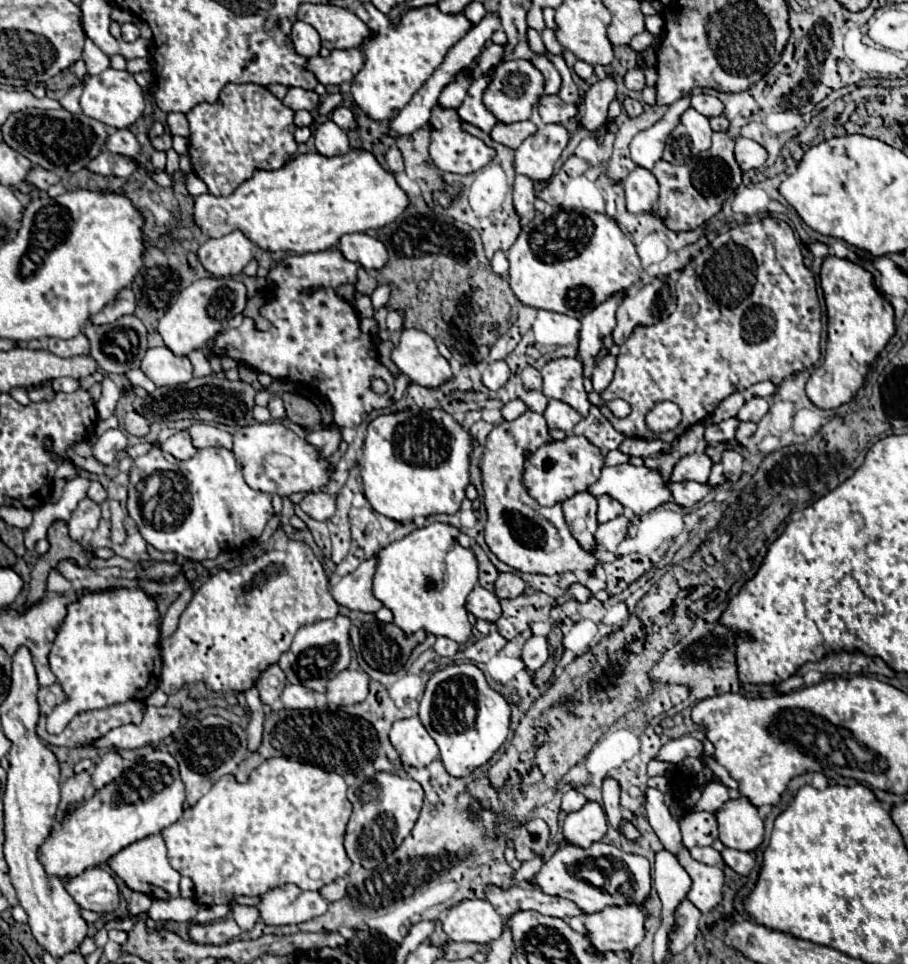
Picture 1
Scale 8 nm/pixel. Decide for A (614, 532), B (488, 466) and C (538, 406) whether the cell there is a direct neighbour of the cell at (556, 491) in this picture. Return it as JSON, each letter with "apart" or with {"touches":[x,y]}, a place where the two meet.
{"A":"apart","B":{"touches":[526,485]},"C":"apart"}

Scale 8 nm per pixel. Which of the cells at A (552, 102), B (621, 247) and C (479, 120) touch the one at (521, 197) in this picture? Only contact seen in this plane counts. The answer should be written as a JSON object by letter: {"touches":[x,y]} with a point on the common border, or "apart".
{"A":"apart","B":{"touches":[530,219]},"C":"apart"}

